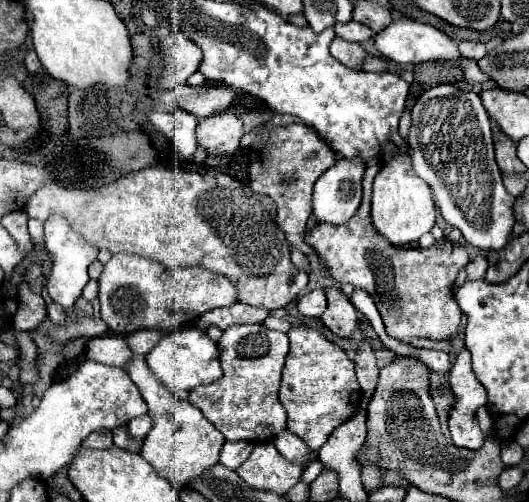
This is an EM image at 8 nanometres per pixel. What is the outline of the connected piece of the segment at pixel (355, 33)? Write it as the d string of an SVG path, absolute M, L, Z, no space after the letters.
M354 20L348 22L348 24L336 24L334 30L336 30L336 36L338 38L344 38L348 42L358 42L360 44L360 42L372 38L372 30L364 28L364 24L354 22Z

